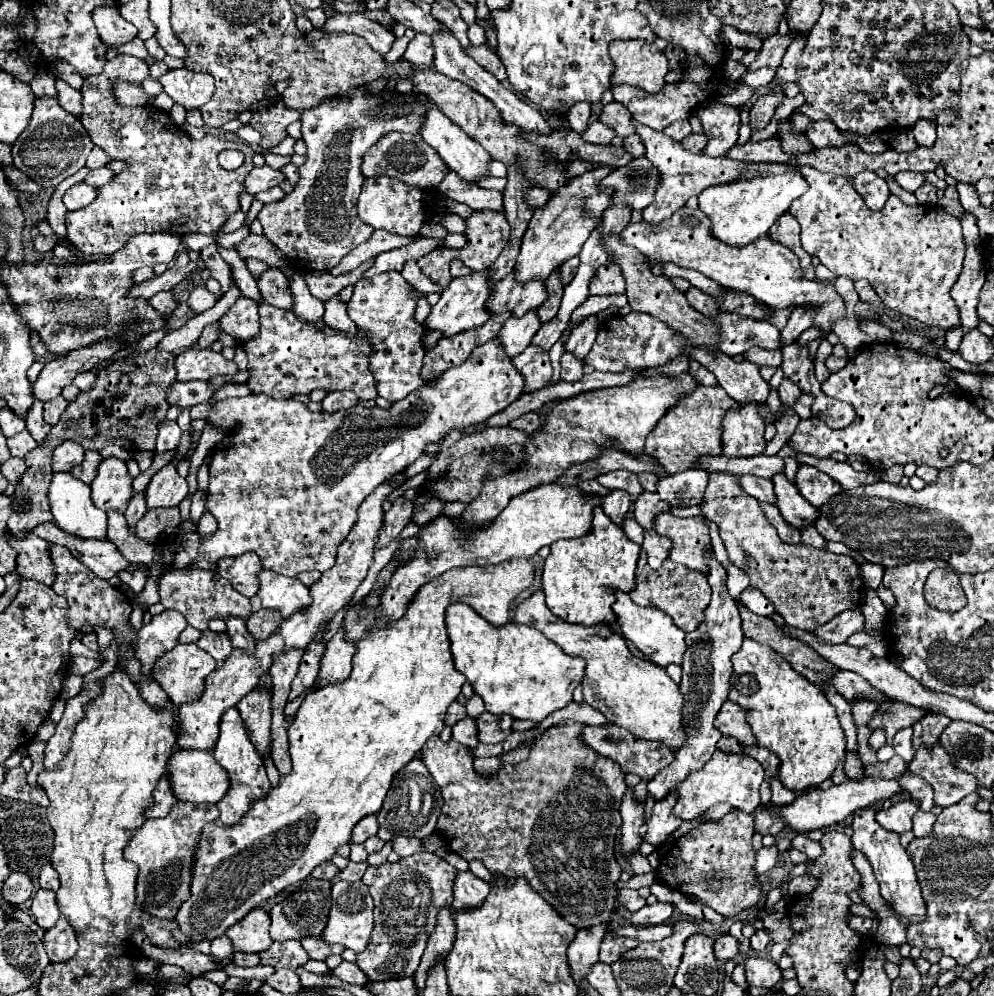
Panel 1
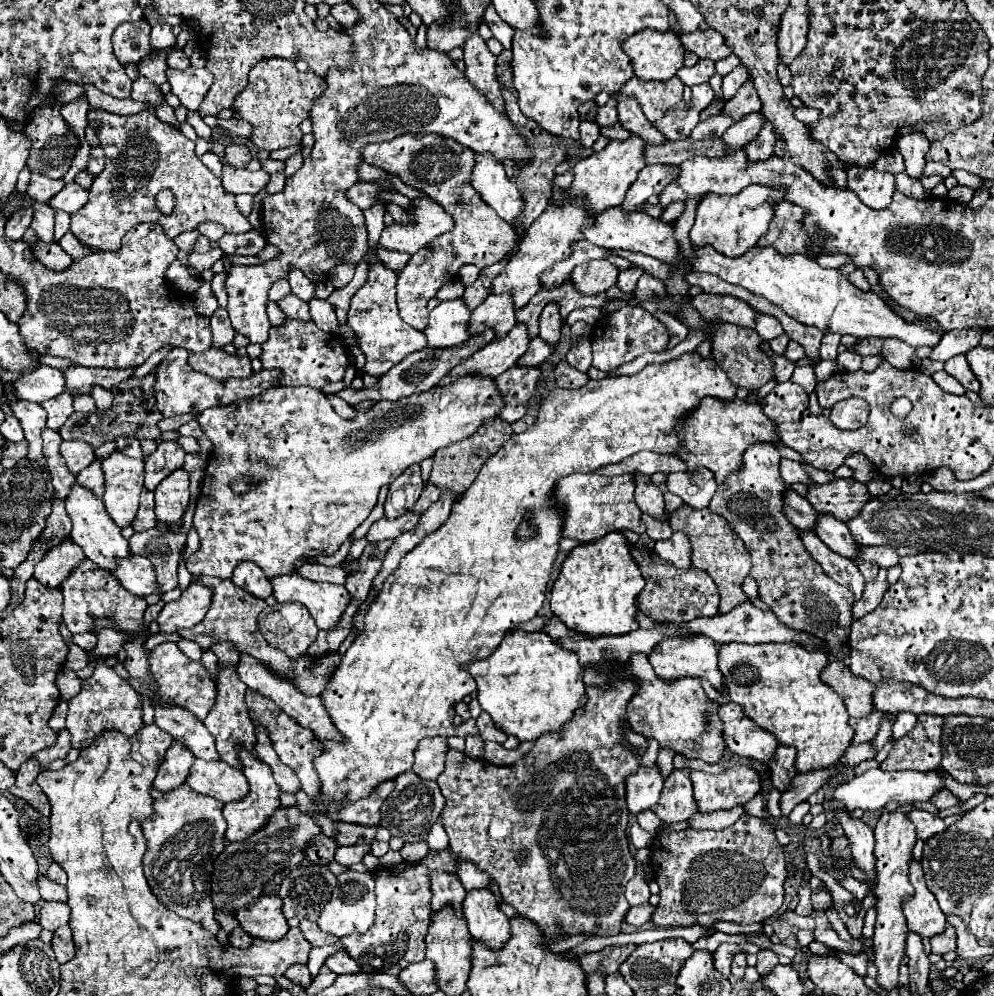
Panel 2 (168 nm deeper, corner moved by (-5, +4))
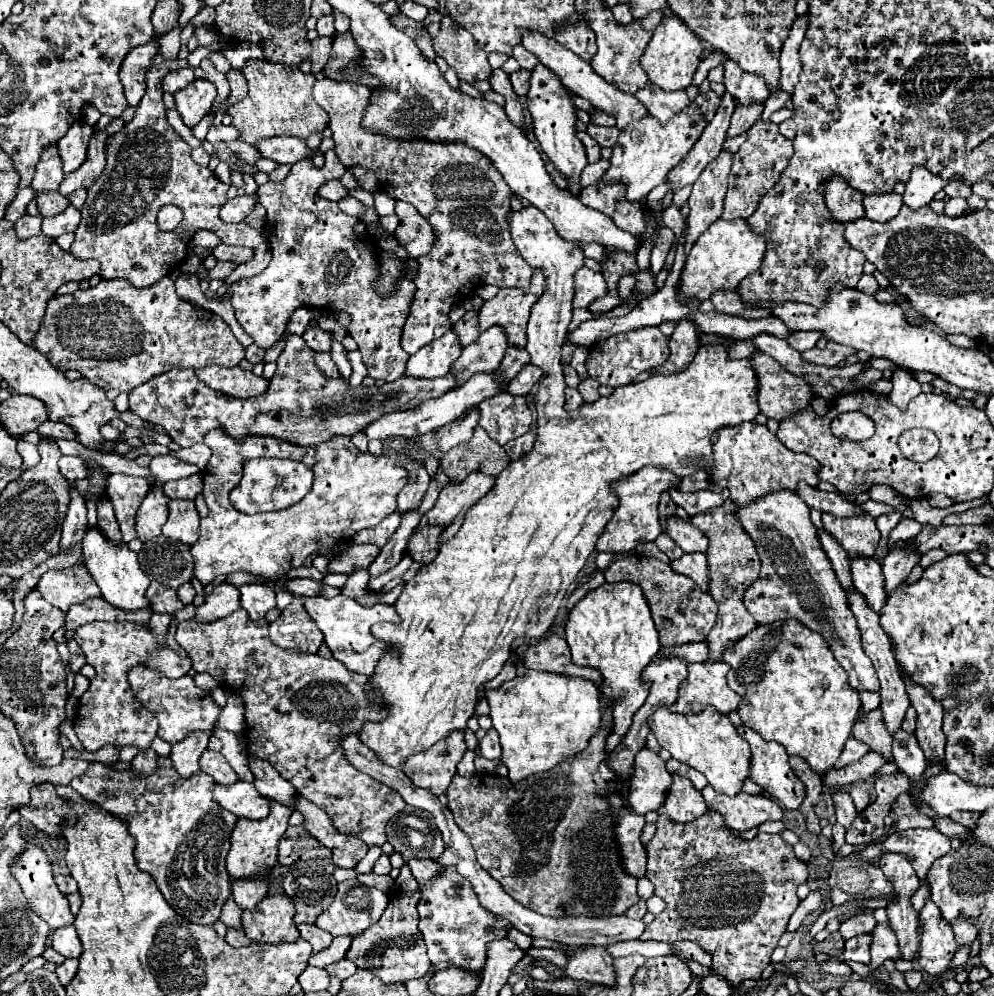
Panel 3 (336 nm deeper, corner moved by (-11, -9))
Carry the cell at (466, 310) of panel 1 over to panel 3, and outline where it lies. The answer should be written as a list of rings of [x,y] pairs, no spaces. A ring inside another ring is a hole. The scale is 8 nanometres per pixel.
[[[447,332],[439,340],[423,346],[407,360],[405,376],[411,378],[439,378],[449,374],[449,366],[459,358],[461,346],[455,332]]]

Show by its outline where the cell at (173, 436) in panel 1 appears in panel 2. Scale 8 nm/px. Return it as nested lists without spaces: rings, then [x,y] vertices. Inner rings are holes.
[[[161,441],[157,451],[145,459],[145,489],[155,491],[155,487],[175,469],[183,467],[185,451],[177,441]]]

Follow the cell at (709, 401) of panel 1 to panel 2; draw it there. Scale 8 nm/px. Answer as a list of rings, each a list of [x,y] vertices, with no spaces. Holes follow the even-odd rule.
[[[705,397],[701,405],[695,407],[695,411],[681,417],[677,421],[675,435],[681,443],[677,457],[687,463],[687,471],[707,467],[709,471],[713,471],[717,483],[723,483],[731,471],[739,469],[741,455],[749,445],[775,443],[779,439],[773,423],[765,419],[759,403],[747,403],[743,399],[731,399],[729,403],[725,403],[725,399],[717,397]]]

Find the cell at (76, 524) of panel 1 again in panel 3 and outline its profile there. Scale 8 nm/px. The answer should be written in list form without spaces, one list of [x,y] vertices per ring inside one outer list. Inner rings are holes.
[[[89,528],[81,546],[83,546],[83,554],[87,558],[85,566],[87,566],[89,574],[93,576],[93,580],[97,582],[97,586],[101,588],[103,600],[107,600],[115,608],[123,608],[125,612],[149,608],[149,600],[147,600],[145,592],[147,592],[151,580],[143,574],[143,570],[139,568],[139,562],[137,562],[137,554],[131,552],[127,548],[127,544],[115,546],[101,534],[101,530]]]

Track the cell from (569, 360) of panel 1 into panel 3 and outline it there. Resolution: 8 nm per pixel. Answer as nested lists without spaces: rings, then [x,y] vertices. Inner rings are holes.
[[[567,388],[565,390],[565,408],[571,412],[571,410],[577,410],[581,404],[583,404],[583,398],[579,396],[579,392],[573,388]]]

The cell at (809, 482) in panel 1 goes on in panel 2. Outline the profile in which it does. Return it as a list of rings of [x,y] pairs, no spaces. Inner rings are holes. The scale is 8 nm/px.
[[[833,479],[825,485],[813,483],[807,491],[807,499],[817,513],[833,513],[839,521],[855,517],[863,503],[871,499],[867,485],[851,479]]]

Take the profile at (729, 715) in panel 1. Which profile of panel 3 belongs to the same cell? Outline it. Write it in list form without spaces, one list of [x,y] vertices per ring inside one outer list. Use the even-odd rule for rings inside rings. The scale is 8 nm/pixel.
[[[739,726],[737,728],[739,736],[745,738],[751,746],[751,754],[753,754],[753,760],[751,760],[751,780],[757,782],[759,786],[765,788],[765,792],[769,796],[773,796],[781,806],[789,808],[789,810],[797,810],[805,798],[805,786],[803,782],[795,776],[793,768],[789,766],[789,756],[785,752],[785,748],[779,744],[779,742],[767,742],[763,740],[757,732],[753,732],[751,728],[747,726]]]

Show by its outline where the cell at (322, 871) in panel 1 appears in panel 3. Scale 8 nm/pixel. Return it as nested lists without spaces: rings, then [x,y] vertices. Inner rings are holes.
[[[289,826],[279,842],[279,864],[293,866],[311,858],[331,858],[331,850],[319,844],[303,826]]]

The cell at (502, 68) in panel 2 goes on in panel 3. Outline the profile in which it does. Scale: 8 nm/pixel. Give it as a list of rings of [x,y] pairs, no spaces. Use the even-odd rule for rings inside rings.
[[[523,68],[511,74],[511,84],[513,84],[513,90],[517,96],[525,96],[529,92],[529,76],[531,76],[531,72],[523,70]]]

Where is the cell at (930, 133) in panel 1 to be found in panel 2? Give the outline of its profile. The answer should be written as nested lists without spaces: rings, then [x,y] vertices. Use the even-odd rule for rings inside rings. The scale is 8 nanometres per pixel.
[[[909,133],[903,135],[897,141],[897,149],[901,151],[903,159],[905,159],[905,173],[919,179],[921,171],[925,167],[925,155],[931,147],[931,141],[927,139],[927,135],[919,135],[919,133]]]

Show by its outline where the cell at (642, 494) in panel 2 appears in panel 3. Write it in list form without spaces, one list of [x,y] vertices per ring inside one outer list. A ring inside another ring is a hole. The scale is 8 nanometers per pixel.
[[[677,516],[667,518],[667,534],[687,554],[693,554],[693,552],[705,554],[709,548],[709,538],[699,528],[695,528],[691,522],[679,520]]]

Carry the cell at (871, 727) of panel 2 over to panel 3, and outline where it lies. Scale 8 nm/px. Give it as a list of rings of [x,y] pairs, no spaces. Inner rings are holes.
[[[849,738],[847,744],[845,744],[845,748],[843,748],[843,752],[841,752],[841,756],[839,756],[839,760],[835,762],[835,768],[843,768],[843,766],[847,766],[847,764],[853,764],[853,762],[857,762],[861,756],[865,756],[867,752],[869,752],[869,750],[867,750],[867,744],[861,744],[859,740]]]

